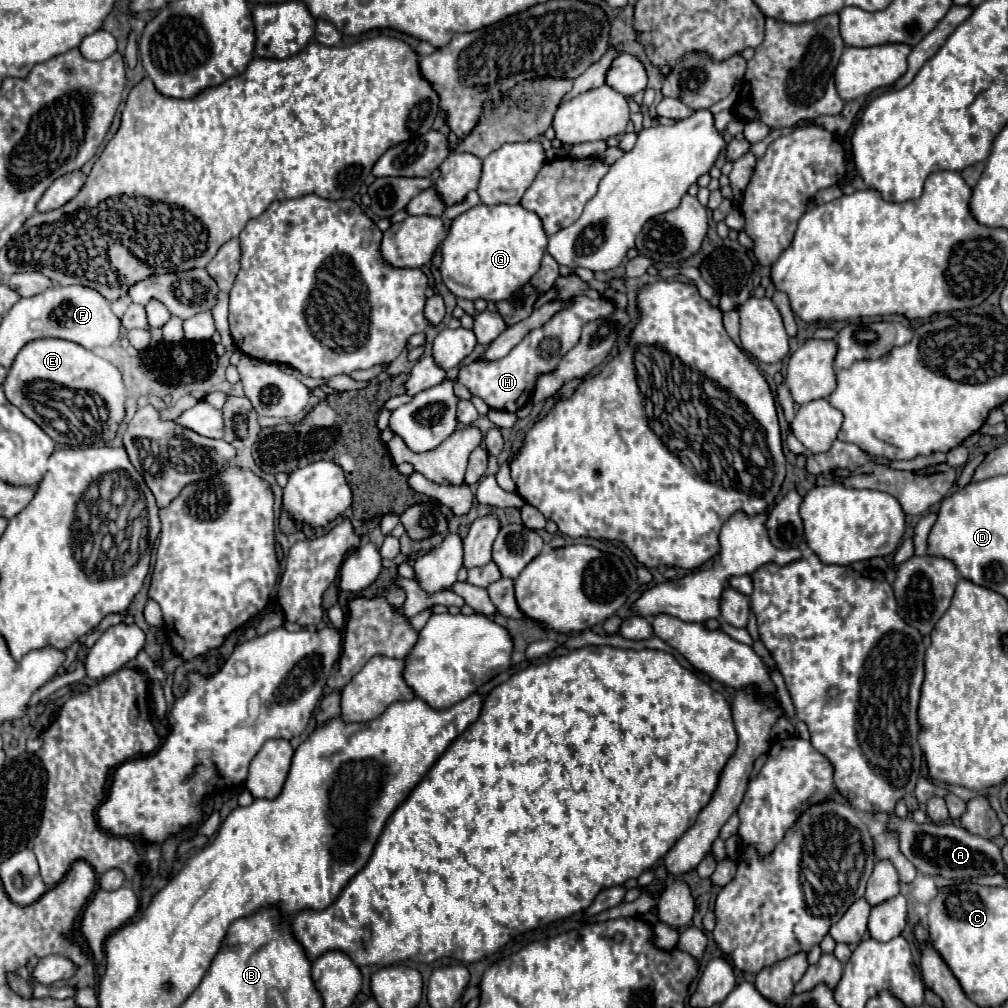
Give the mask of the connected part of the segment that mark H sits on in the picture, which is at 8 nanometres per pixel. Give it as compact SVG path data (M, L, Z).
M576 296L572 308L562 310L554 314L542 328L530 330L526 338L510 350L508 356L494 360L494 362L470 362L460 368L458 382L464 384L474 396L480 396L490 408L494 410L506 410L506 412L518 412L524 404L528 404L534 384L538 376L554 372L560 364L560 360L578 344L582 326L590 320L598 320L604 316L604 312L614 312L614 304L606 300L604 296L592 300L588 296Z

